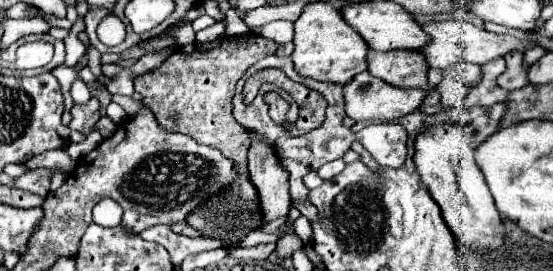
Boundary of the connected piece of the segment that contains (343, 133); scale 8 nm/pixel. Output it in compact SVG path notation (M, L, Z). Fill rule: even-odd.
M275 54L269 56L269 58L263 58L259 64L251 66L251 70L247 70L245 76L251 76L253 72L263 70L263 68L279 68L279 70L283 70L293 81L301 82L301 84L309 86L311 90L321 92L321 94L325 96L325 100L327 100L325 122L323 122L319 128L315 128L315 130L311 130L309 134L303 134L303 136L299 136L299 138L291 138L291 136L285 132L283 126L277 126L277 124L269 118L269 112L267 112L267 110L269 110L269 104L265 104L261 98L263 98L263 94L265 94L267 90L275 90L271 84L263 84L263 86L259 88L257 98L255 98L253 104L251 104L251 108L263 106L263 122L257 122L257 120L255 120L255 122L251 122L251 124L261 126L261 128L255 128L255 132L275 148L281 166L289 172L289 186L291 186L291 188L289 188L289 194L291 194L291 198L293 198L293 200L299 200L299 202L309 202L309 190L305 187L305 184L303 184L303 176L305 176L307 172L311 172L311 170L319 170L319 166L325 164L325 162L331 162L331 160L335 160L335 158L341 158L341 156L351 148L351 142L355 140L353 132L351 132L349 128L345 128L343 122L341 122L341 120L345 118L341 86L335 86L335 84L331 84L331 82L315 82L315 80L311 80L311 78L303 78L303 76L297 74L297 70L293 70L295 66L293 66L291 58L279 58L279 56L275 56Z

